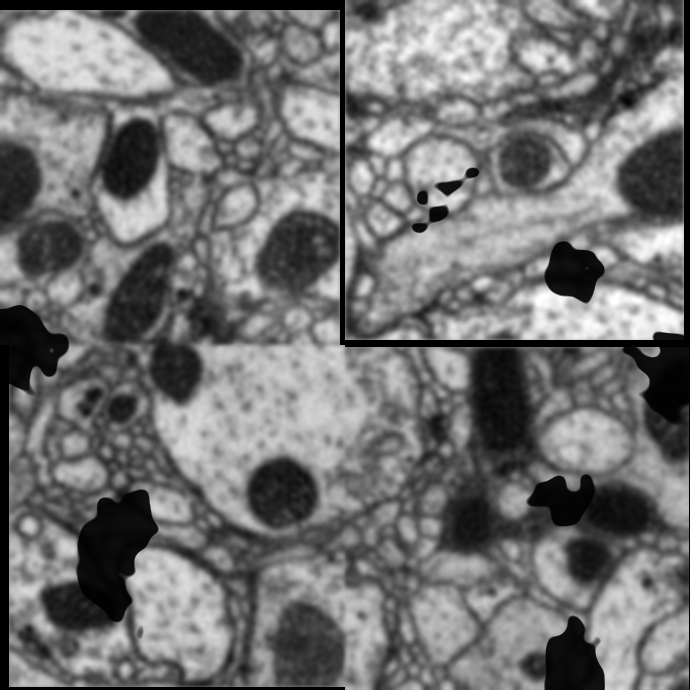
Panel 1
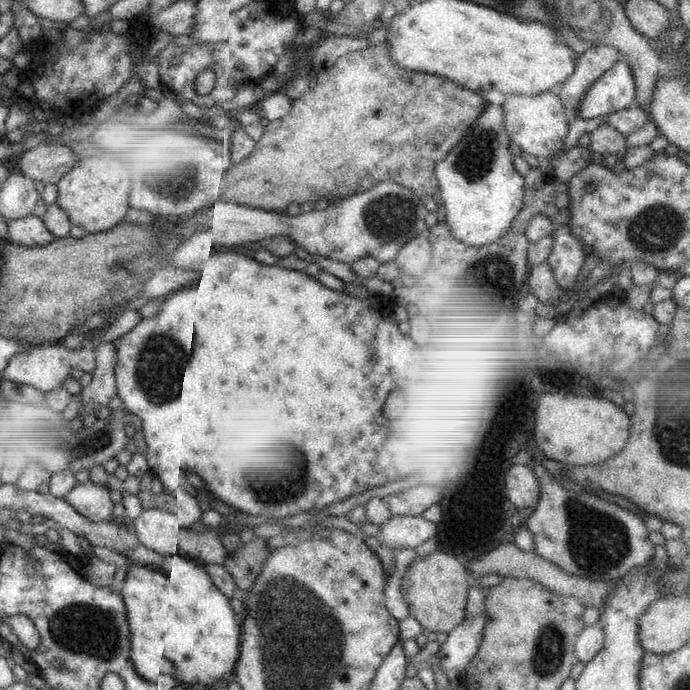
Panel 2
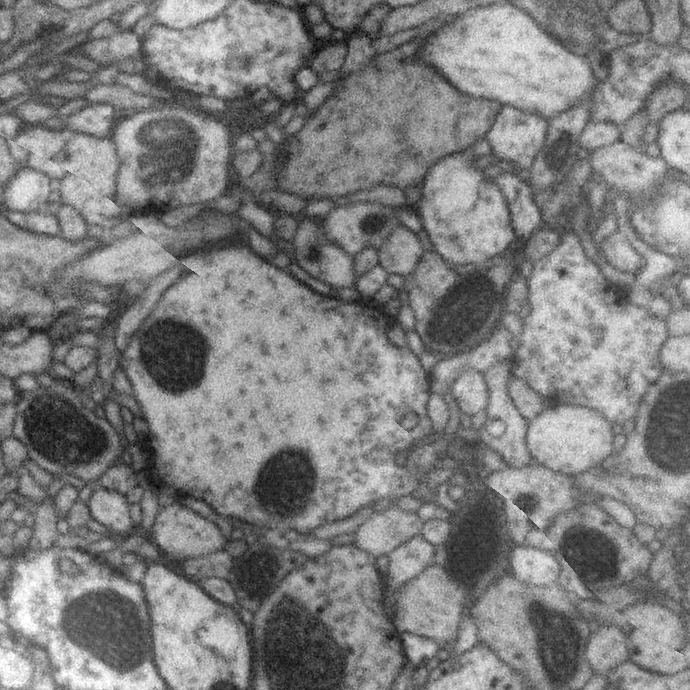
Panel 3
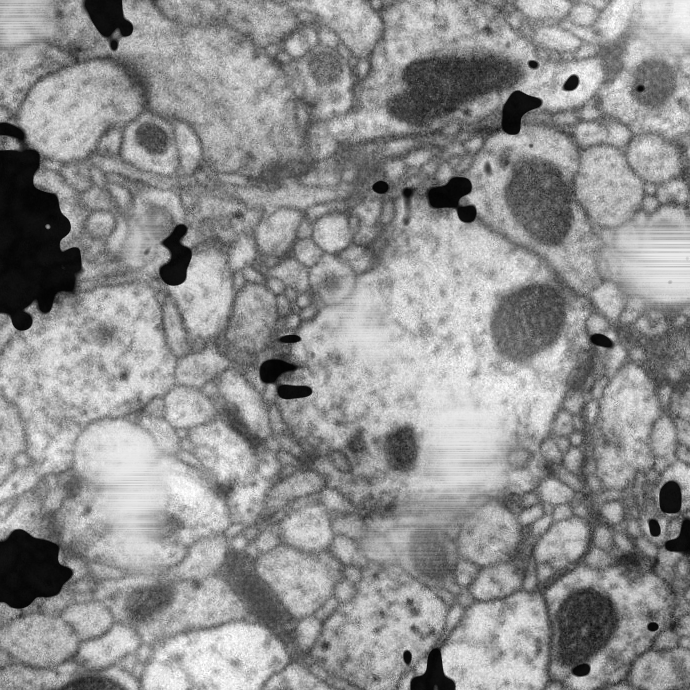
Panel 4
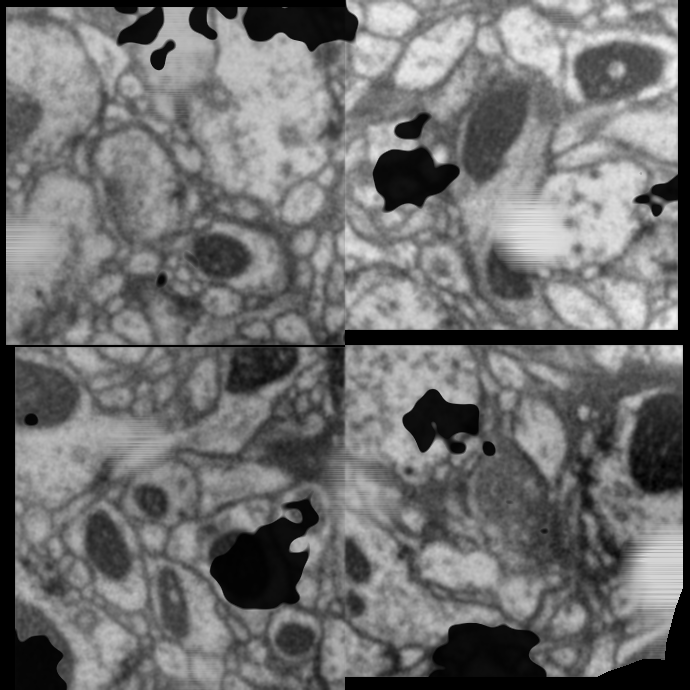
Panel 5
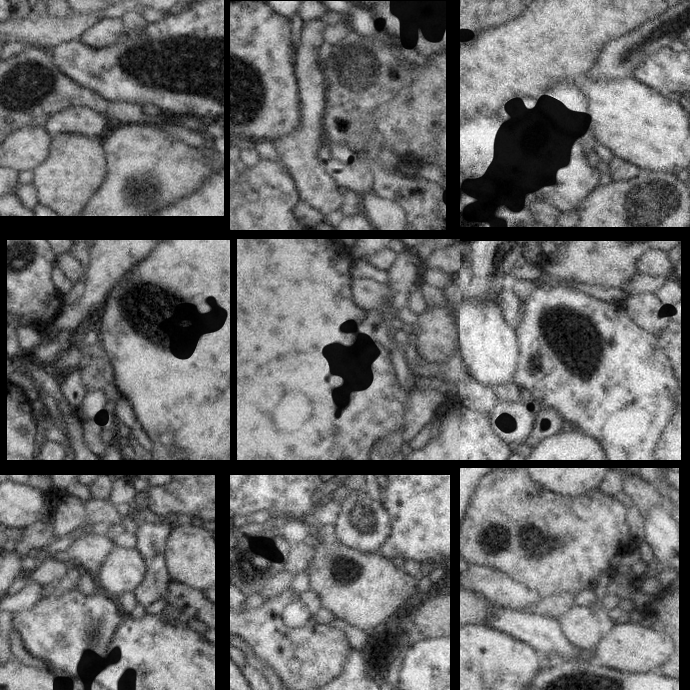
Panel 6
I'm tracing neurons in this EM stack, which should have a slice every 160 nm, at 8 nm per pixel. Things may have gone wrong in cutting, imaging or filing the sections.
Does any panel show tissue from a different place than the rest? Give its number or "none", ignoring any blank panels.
5

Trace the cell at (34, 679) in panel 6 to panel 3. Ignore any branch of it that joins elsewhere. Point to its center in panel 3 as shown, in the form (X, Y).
(11, 672)

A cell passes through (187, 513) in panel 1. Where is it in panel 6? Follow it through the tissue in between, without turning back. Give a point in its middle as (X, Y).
(192, 557)

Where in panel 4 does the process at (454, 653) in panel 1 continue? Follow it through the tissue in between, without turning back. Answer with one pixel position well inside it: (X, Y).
(302, 582)

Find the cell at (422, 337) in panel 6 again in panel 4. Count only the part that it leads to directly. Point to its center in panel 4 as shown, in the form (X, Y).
(252, 327)

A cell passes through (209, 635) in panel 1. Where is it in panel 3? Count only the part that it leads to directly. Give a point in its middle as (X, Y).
(216, 689)

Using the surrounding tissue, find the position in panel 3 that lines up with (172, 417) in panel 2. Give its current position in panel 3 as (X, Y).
(181, 410)

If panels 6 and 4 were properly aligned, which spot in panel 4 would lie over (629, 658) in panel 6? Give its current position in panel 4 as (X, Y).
(49, 651)

